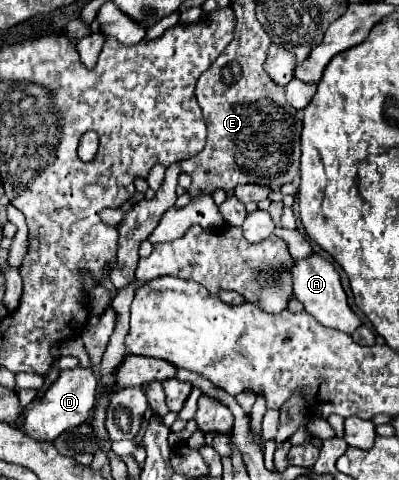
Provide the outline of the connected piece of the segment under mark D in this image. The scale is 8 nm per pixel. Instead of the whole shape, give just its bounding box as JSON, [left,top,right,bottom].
[23,368,99,442]

